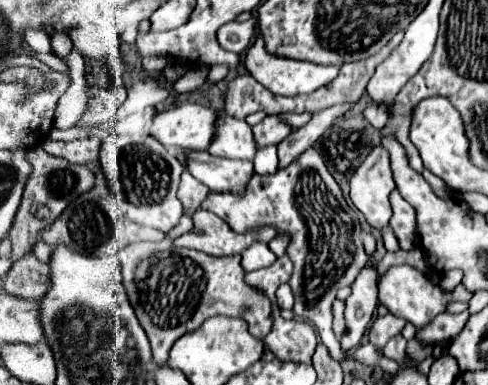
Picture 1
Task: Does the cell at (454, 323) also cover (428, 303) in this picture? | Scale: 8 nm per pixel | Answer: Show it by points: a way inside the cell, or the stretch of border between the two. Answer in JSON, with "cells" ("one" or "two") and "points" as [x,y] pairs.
{"cells":"two","points":[[417,330],[422,330],[426,325],[429,325],[430,321],[433,321],[438,315],[441,315],[442,313],[446,312]]}

